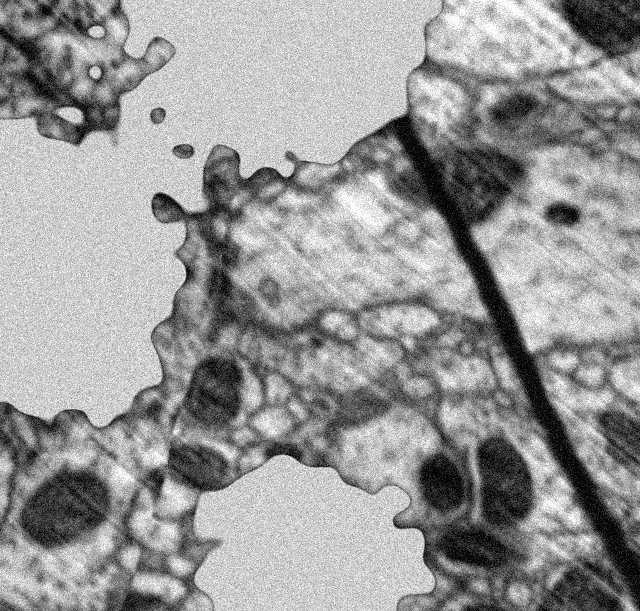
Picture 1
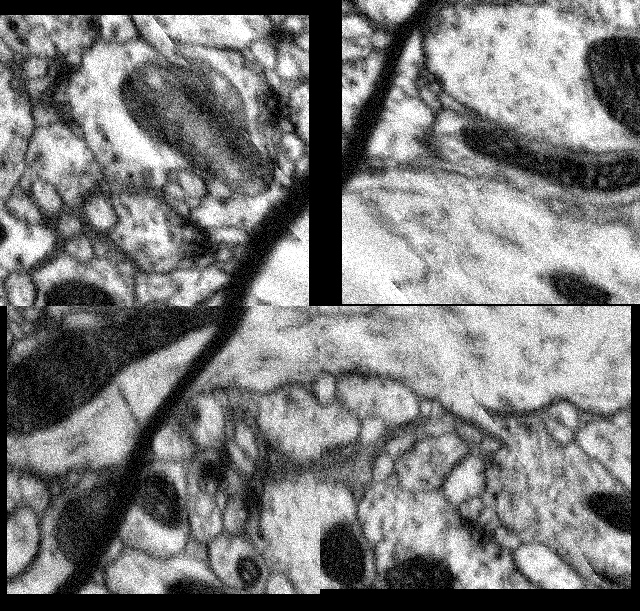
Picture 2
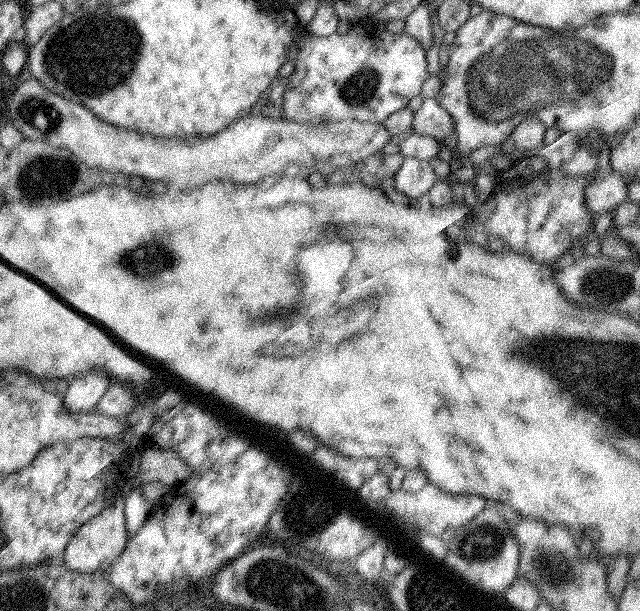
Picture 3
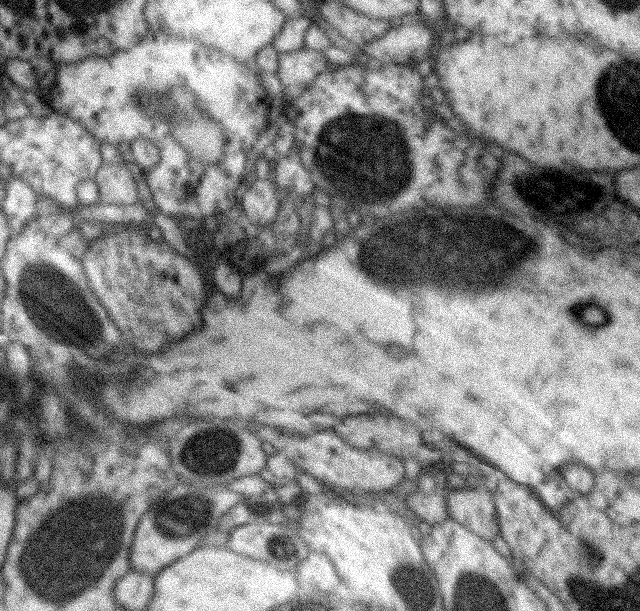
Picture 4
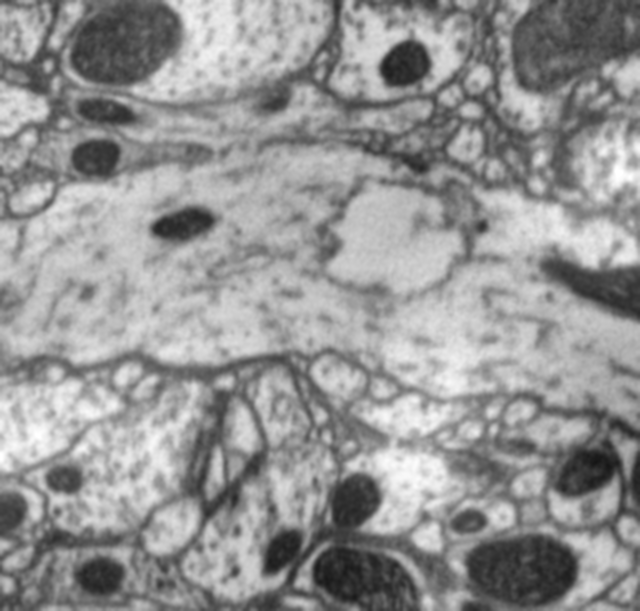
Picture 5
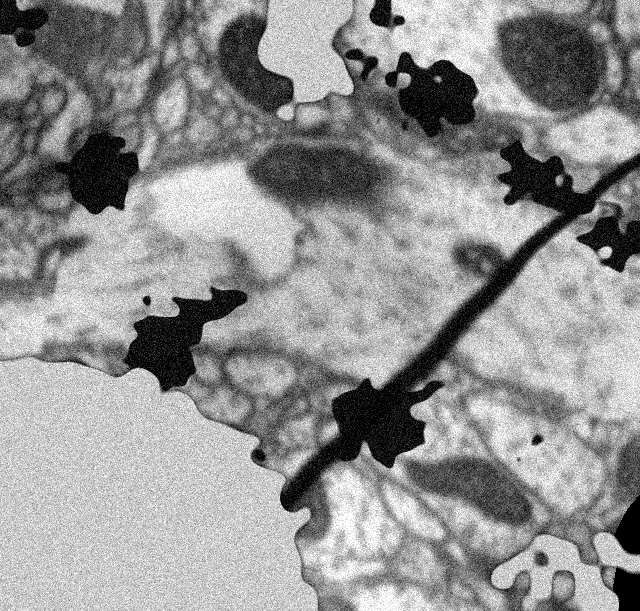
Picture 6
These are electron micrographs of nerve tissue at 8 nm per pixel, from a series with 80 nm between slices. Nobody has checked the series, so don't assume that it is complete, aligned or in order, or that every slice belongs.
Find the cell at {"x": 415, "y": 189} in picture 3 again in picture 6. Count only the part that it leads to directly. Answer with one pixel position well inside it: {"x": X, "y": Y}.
{"x": 172, "y": 103}

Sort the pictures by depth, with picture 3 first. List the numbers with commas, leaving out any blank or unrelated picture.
3, 5, 2, 6, 4, 1

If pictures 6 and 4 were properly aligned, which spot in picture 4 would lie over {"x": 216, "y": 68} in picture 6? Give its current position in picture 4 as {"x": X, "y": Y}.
{"x": 306, "y": 160}

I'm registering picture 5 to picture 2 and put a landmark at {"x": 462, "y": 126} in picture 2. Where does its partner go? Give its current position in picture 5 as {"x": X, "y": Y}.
{"x": 287, "y": 90}

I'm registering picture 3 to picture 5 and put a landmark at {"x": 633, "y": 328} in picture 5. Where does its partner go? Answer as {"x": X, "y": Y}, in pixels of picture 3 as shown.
{"x": 527, "y": 396}

